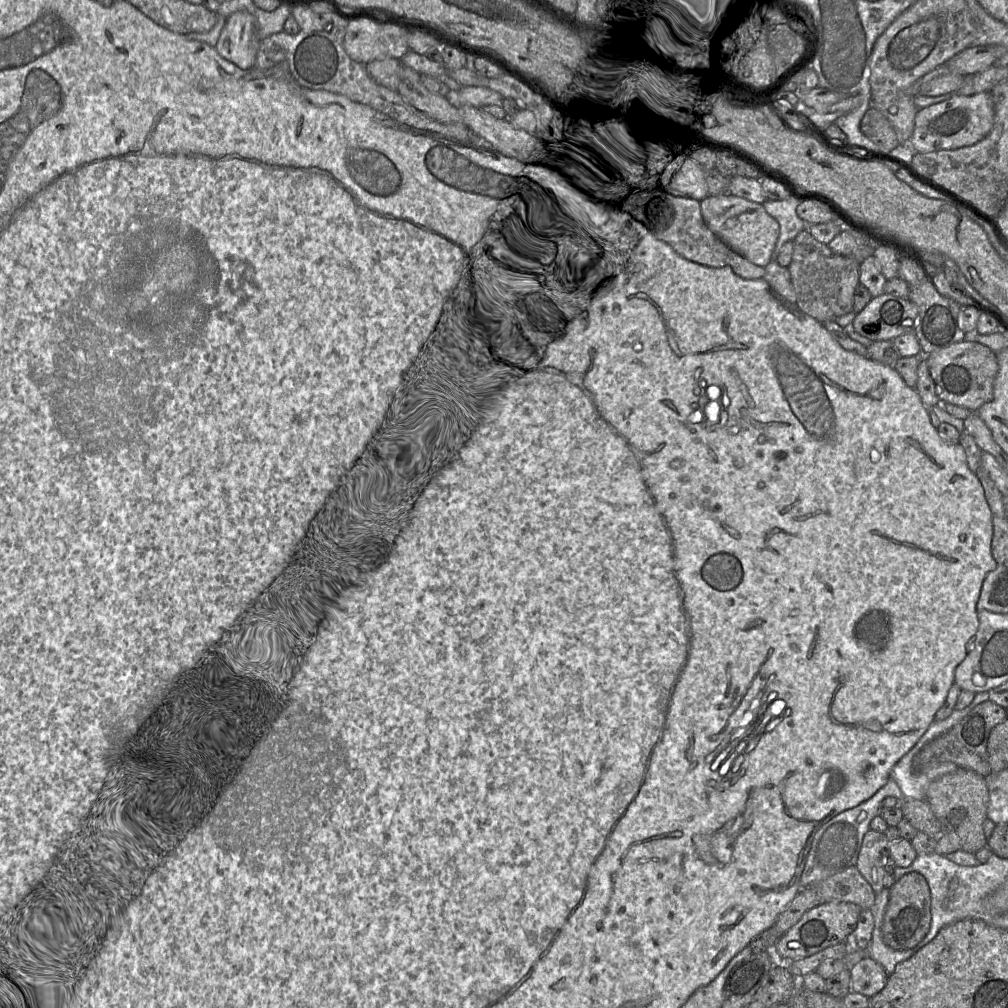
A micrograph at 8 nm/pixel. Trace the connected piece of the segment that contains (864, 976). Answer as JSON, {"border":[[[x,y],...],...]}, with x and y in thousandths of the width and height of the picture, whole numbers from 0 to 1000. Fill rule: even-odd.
{"border":[[[858,949],[843,957],[844,983],[864,990],[879,977],[881,966],[868,952]]]}

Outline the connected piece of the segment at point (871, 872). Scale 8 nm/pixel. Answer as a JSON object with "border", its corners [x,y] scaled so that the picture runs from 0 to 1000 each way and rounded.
{"border":[[[863,822],[856,830],[851,848],[849,860],[869,887],[877,881],[877,859],[882,850],[882,837],[877,826]]]}

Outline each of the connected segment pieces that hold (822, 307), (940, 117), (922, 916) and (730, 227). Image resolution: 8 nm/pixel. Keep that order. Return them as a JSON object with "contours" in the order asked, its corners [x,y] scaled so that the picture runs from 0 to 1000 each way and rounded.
{"contours":[[[[803,227],[796,228],[787,238],[787,254],[781,265],[791,294],[792,305],[813,320],[846,309],[847,290],[852,279],[853,261],[845,255],[829,252],[810,238]]],[[[981,90],[962,95],[946,93],[936,101],[911,108],[902,143],[912,152],[950,148],[974,139],[985,123],[986,105]]],[[[911,865],[896,868],[882,881],[874,926],[876,935],[886,942],[899,942],[909,938],[920,927],[924,917],[924,887],[922,878]]],[[[725,192],[702,194],[695,200],[695,212],[702,226],[724,247],[752,264],[765,260],[774,224],[756,202]]]]}

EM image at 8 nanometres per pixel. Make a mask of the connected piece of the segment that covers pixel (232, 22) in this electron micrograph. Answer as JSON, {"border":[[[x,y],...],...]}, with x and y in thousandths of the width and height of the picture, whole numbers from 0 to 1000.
{"border":[[[238,10],[226,18],[213,48],[218,56],[246,69],[253,64],[258,41],[254,17]]]}

